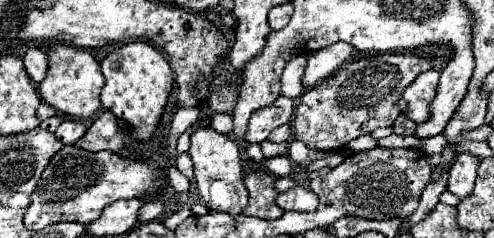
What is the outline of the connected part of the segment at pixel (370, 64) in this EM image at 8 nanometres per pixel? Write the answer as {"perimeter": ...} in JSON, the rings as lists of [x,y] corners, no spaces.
{"perimeter":[[[376,54],[376,56],[364,56],[358,58],[354,62],[344,64],[344,68],[336,70],[332,76],[328,76],[326,80],[322,80],[320,84],[312,86],[310,90],[306,90],[298,100],[296,100],[296,108],[294,108],[294,132],[298,136],[298,140],[302,140],[308,148],[312,150],[322,150],[322,152],[336,152],[346,148],[346,144],[362,134],[370,134],[376,128],[382,126],[392,126],[394,120],[400,114],[398,108],[398,100],[402,96],[402,92],[412,84],[412,80],[420,74],[430,70],[432,64],[428,58],[422,56],[414,56],[414,54]]]}

